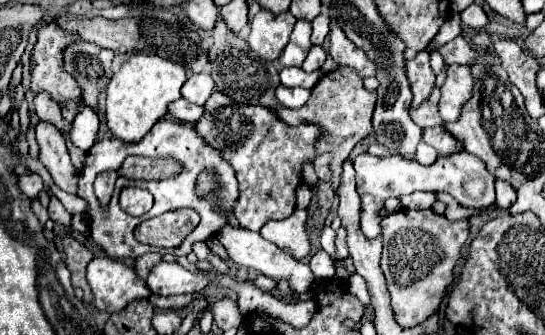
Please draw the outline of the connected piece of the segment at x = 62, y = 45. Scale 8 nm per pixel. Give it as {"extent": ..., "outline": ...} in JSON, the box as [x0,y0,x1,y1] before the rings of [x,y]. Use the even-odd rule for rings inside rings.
{"extent":[30,22,82,104],"outline":[[[54,22],[52,24],[46,24],[40,28],[38,32],[38,42],[34,46],[34,52],[32,52],[32,70],[30,70],[30,90],[32,94],[40,94],[40,92],[48,92],[52,96],[54,102],[58,104],[66,104],[70,100],[80,100],[82,98],[82,92],[80,92],[80,86],[78,82],[72,78],[72,74],[68,74],[64,70],[64,50],[72,44],[72,42],[78,42],[82,40],[80,34],[76,32],[68,32],[60,26],[56,26]]]}

